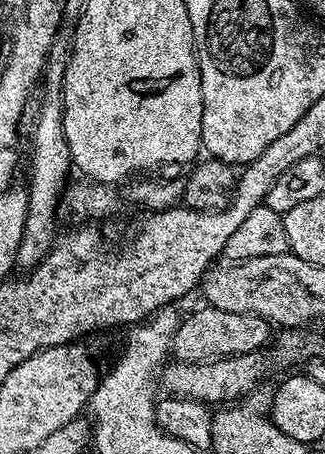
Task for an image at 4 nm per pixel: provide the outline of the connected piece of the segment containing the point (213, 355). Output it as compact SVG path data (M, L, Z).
M206 304L205 309L197 309L189 318L182 320L178 324L175 335L173 336L172 356L178 361L186 361L192 365L200 365L202 361L219 361L222 357L234 357L244 353L256 353L264 350L270 344L271 326L262 317L253 315L239 315L235 311L219 311L213 305Z

